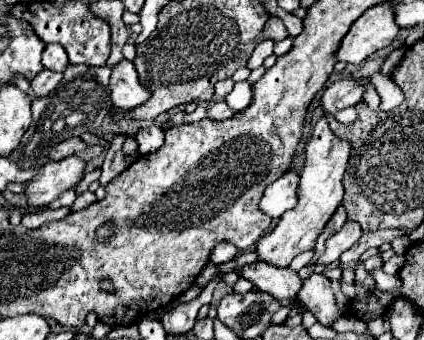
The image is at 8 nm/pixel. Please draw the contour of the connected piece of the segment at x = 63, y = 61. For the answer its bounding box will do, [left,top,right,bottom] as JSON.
[43,44,69,72]

